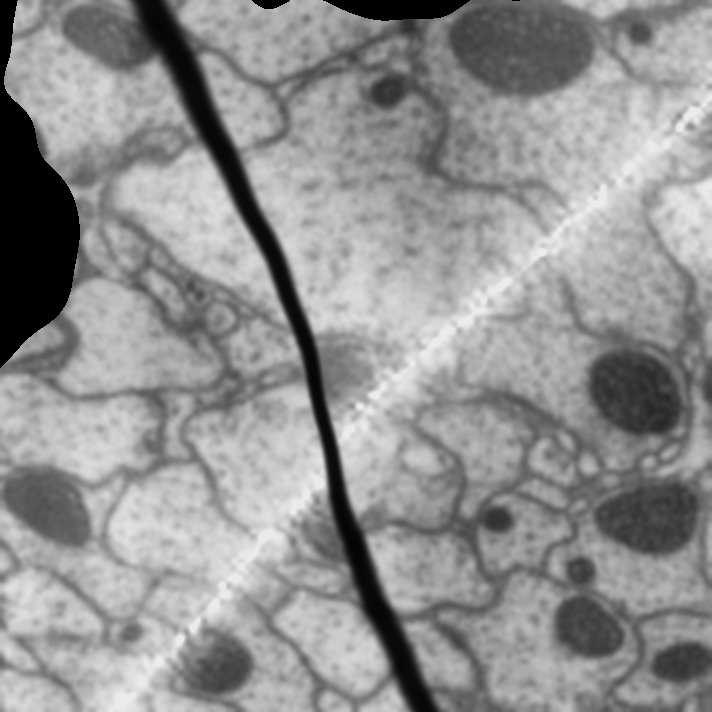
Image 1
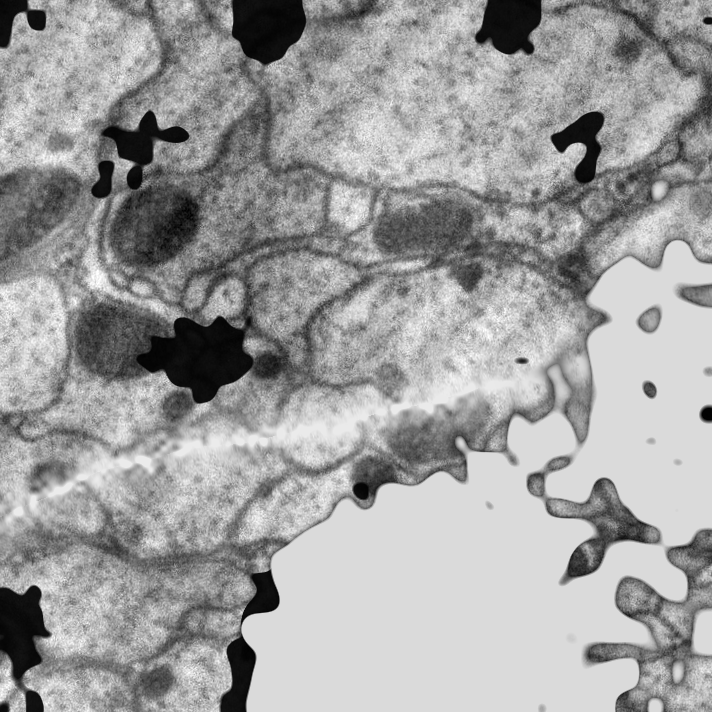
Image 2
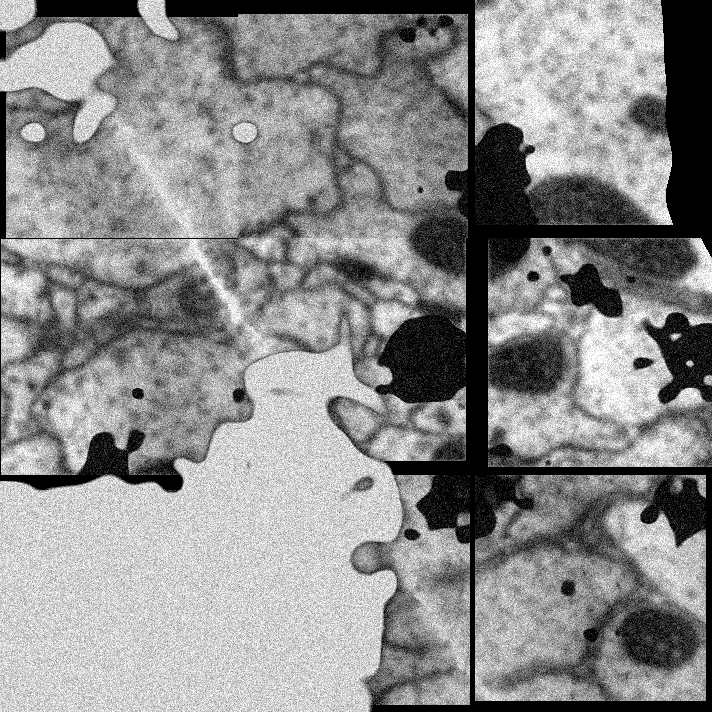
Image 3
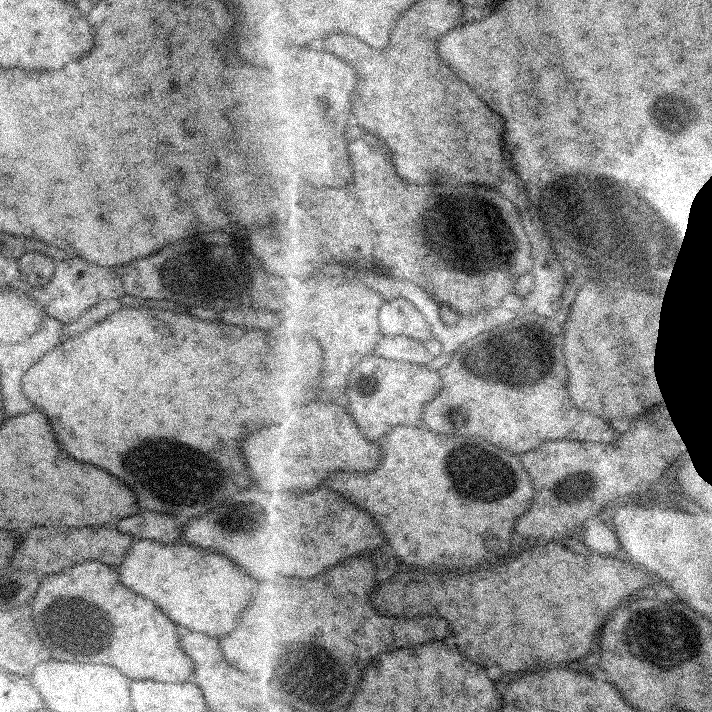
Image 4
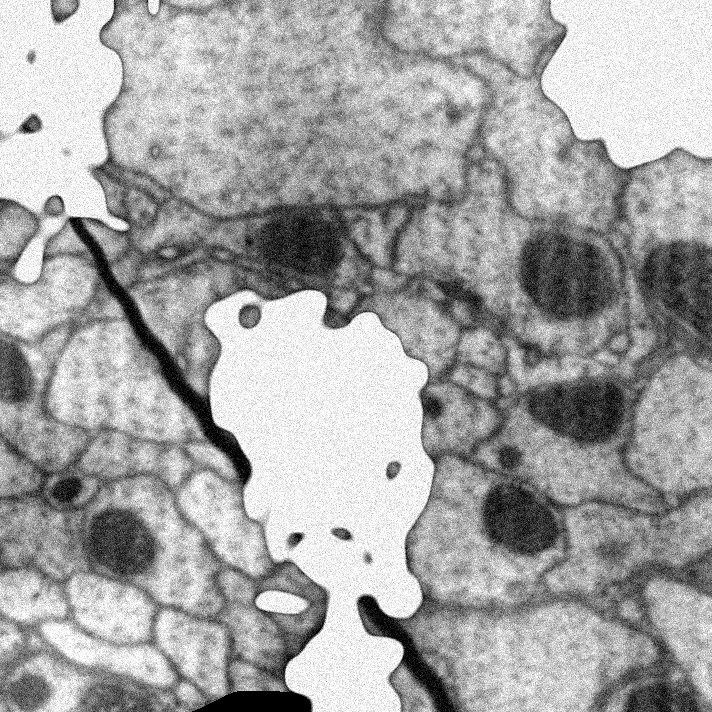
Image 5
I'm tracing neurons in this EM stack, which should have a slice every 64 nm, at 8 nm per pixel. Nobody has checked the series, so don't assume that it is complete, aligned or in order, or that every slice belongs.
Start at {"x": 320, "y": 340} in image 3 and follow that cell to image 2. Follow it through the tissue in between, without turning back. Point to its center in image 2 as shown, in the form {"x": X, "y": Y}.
{"x": 285, "y": 290}

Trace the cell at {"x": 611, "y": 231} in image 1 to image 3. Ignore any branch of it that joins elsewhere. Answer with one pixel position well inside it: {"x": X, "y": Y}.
{"x": 429, "y": 156}

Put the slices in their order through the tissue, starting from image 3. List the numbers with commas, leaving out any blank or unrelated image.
3, 5, 4, 1, 2

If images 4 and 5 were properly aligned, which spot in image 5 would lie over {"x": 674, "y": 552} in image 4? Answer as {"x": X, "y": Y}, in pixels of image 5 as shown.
{"x": 700, "y": 637}

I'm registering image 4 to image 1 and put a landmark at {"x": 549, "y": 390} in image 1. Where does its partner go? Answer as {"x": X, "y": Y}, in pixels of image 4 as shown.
{"x": 394, "y": 250}

